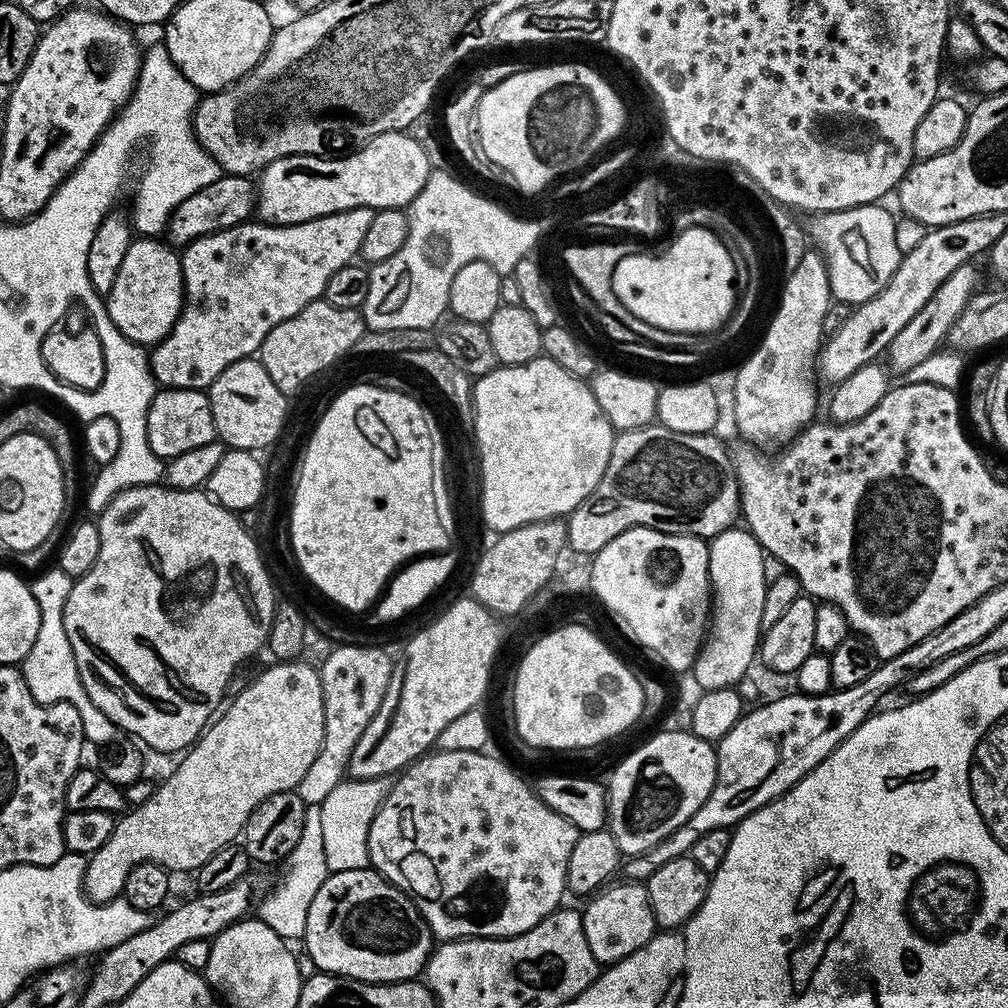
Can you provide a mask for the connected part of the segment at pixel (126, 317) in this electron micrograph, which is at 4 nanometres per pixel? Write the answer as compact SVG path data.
M133 239L126 250L126 258L122 258L122 266L118 266L118 278L114 278L114 286L106 294L108 313L118 326L118 330L128 340L141 346L155 346L165 340L184 309L184 266L182 256L175 247L169 246L163 239Z

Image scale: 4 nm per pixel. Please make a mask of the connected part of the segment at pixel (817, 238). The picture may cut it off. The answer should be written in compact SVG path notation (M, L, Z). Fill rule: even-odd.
M879 203L863 204L841 212L821 212L813 215L806 232L815 251L824 258L828 271L828 285L839 303L855 306L874 298L890 282L898 270L902 253L894 243L897 217L891 216Z

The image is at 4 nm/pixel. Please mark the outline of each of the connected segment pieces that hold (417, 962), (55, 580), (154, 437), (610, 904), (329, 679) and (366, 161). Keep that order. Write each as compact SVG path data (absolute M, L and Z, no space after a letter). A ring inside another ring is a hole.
M371 866L362 869L342 870L340 873L331 873L325 878L325 881L322 882L321 889L318 890L318 894L314 896L313 902L310 903L302 944L308 947L308 956L317 964L315 967L319 971L329 973L333 976L342 976L349 980L363 980L365 984L398 984L405 980L416 980L423 973L424 966L428 962L428 957L434 951L432 931L428 929L428 923L420 916L420 912L416 909L412 897L408 893L395 888L387 878L381 876Z
M58 566L52 568L36 580L33 579L30 584L34 598L39 604L40 620L34 646L31 647L30 654L22 662L24 681L31 696L40 704L51 704L61 699L62 684L76 686L80 683L80 676L76 672L76 659L66 635L64 622L65 602L69 597L74 580Z
M161 387L148 407L146 438L150 450L154 450L154 454L165 462L173 460L178 454L186 454L186 450L213 443L217 434L207 391L199 388Z
M640 882L623 883L613 883L597 891L585 903L589 904L582 908L586 942L590 942L590 954L594 954L597 965L600 966L611 966L617 964L619 960L625 960L638 949L645 948L658 932L647 887Z
M360 644L339 645L332 649L334 650L327 656L323 666L320 666L318 670L324 700L323 746L320 748L319 757L303 776L302 782L296 787L299 797L310 808L319 807L326 800L326 797L330 795L330 792L345 779L353 750L361 743L363 739L361 736L369 726L372 718L379 715L386 687L388 687L388 680L391 678L394 667L394 662L391 662L386 653L372 648L362 648Z
M407 131L383 132L357 148L357 152L335 158L287 156L270 162L258 176L254 208L258 216L260 212L259 219L266 224L301 224L351 208L407 209L430 171L430 161L419 141Z

